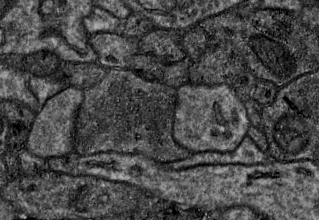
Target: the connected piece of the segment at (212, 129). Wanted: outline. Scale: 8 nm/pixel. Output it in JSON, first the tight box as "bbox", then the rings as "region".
{"bbox":[173,82,250,154],"region":[[[187,82],[177,89],[173,137],[193,154],[204,151],[232,152],[246,136],[250,126],[245,104],[231,85],[196,85]]]}

